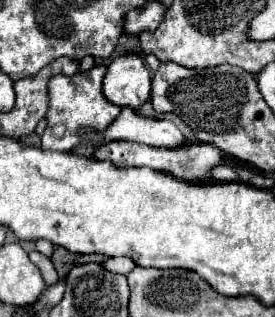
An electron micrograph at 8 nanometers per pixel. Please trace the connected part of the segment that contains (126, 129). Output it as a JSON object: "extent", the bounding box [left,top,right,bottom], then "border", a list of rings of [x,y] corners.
{"extent":[85,108,189,148],"border":[[[123,108],[119,118],[101,136],[93,132],[85,132],[85,140],[87,142],[127,140],[127,142],[139,142],[155,148],[181,148],[189,144],[189,140],[173,122],[139,116],[131,108]]]}

